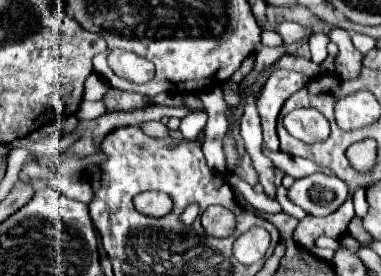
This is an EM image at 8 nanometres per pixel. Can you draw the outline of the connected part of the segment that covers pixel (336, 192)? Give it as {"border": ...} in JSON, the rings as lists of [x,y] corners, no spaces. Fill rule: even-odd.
{"border":[[[311,174],[295,180],[289,186],[287,196],[311,216],[327,216],[347,200],[349,186],[337,176]]]}

